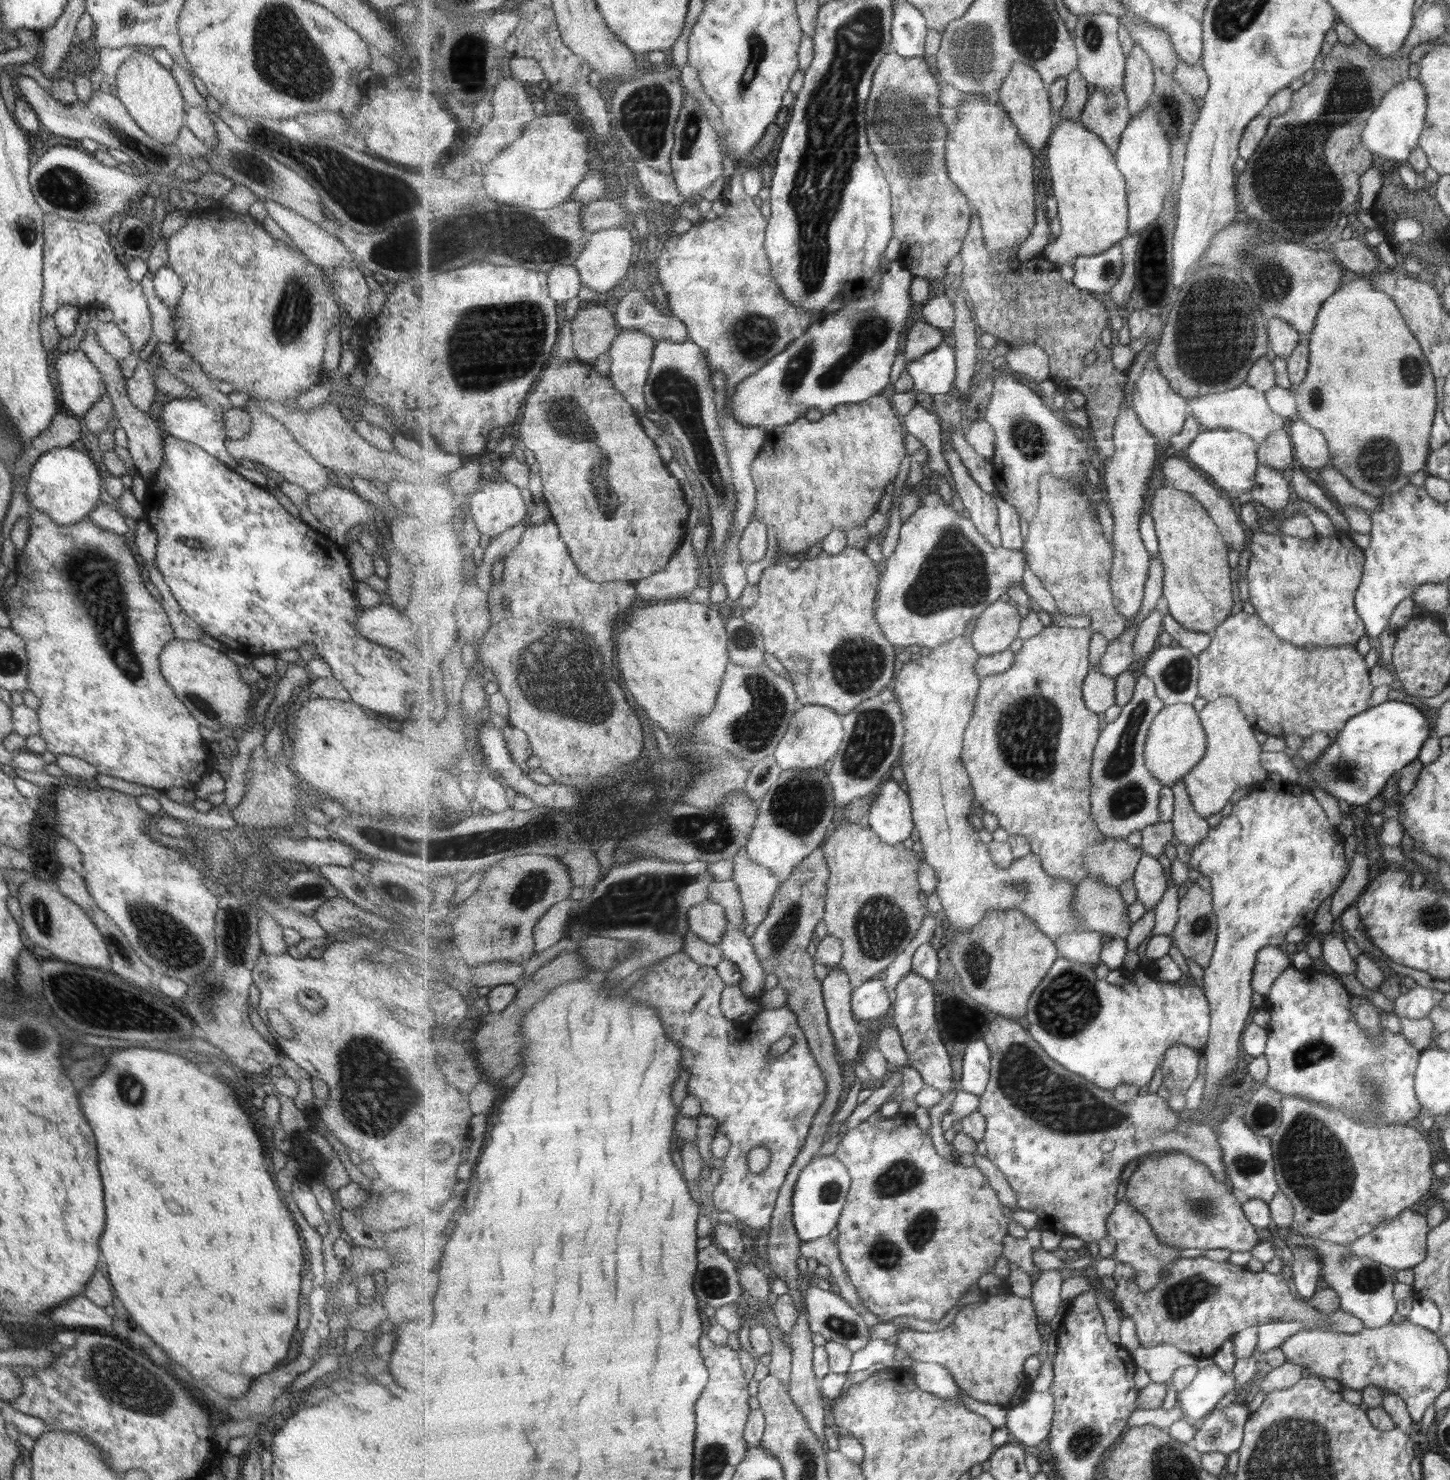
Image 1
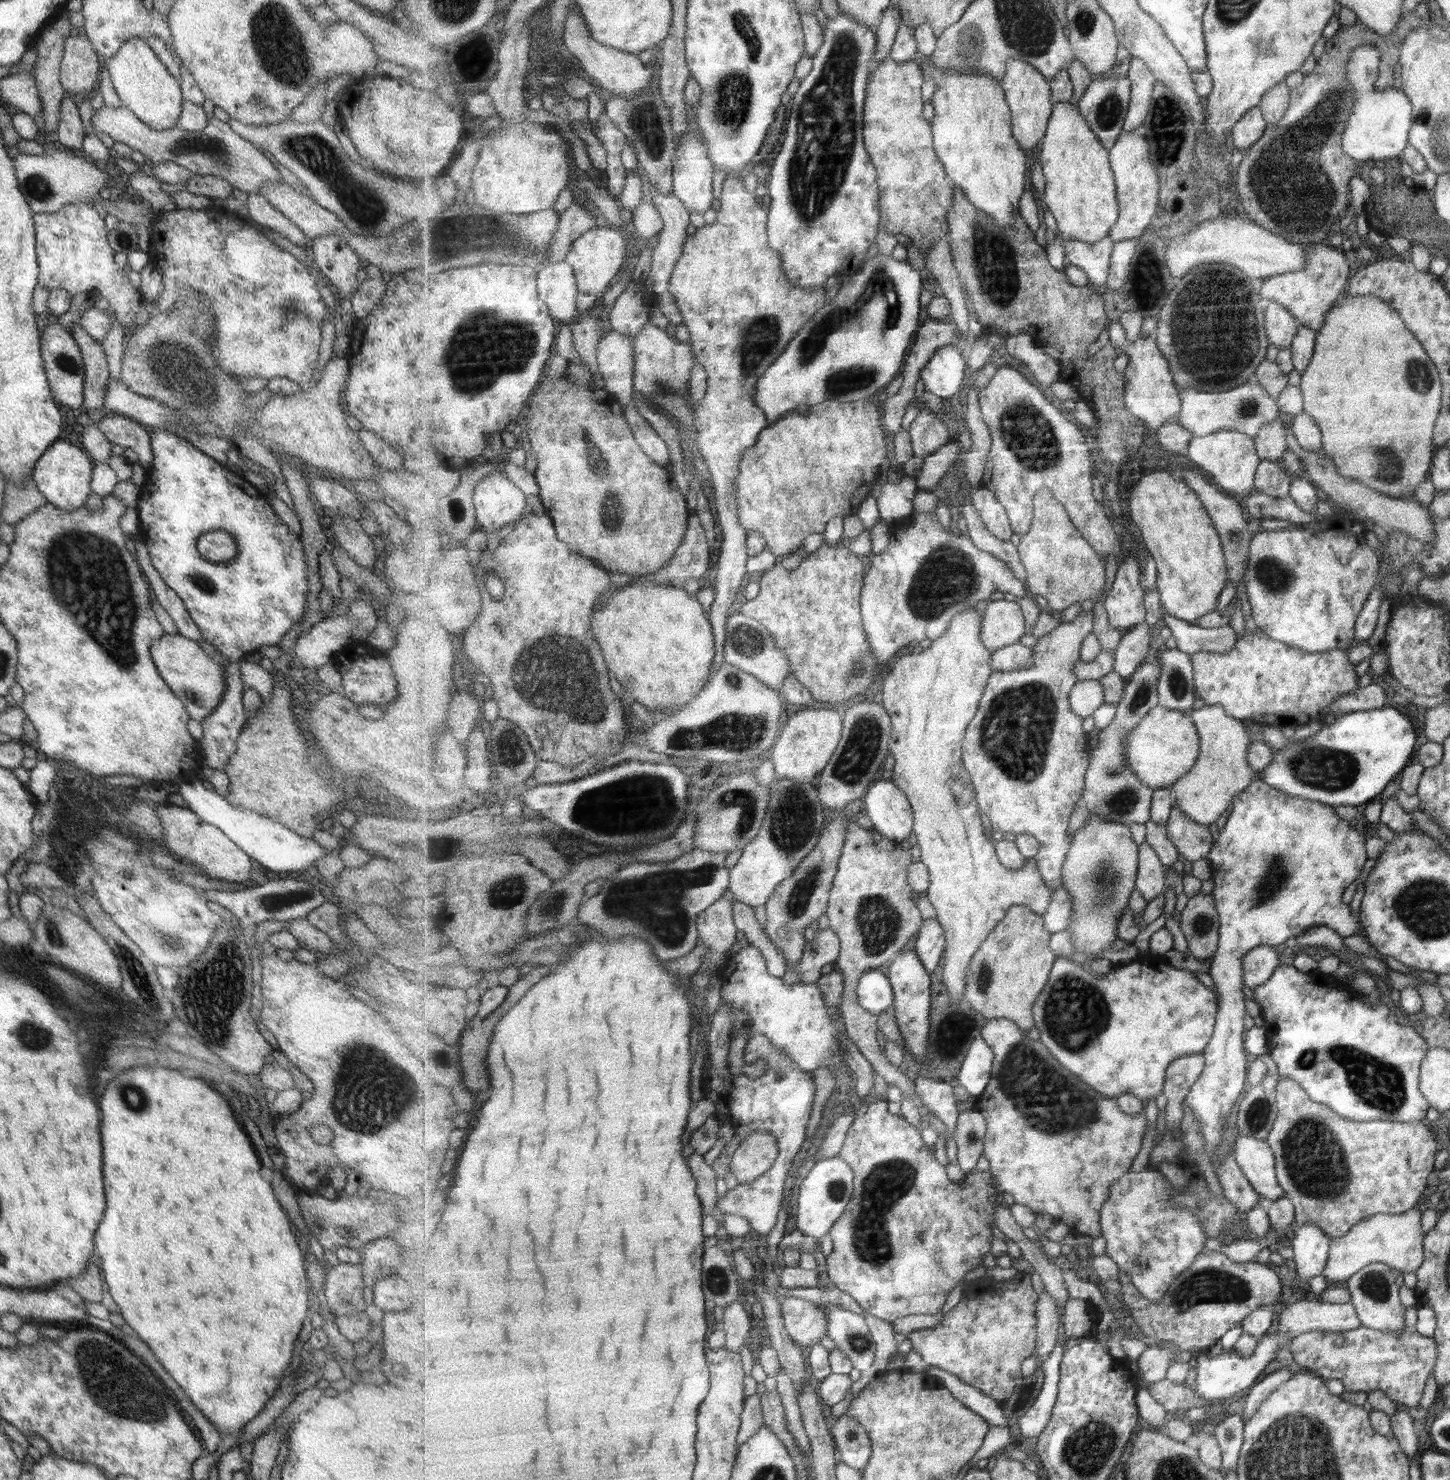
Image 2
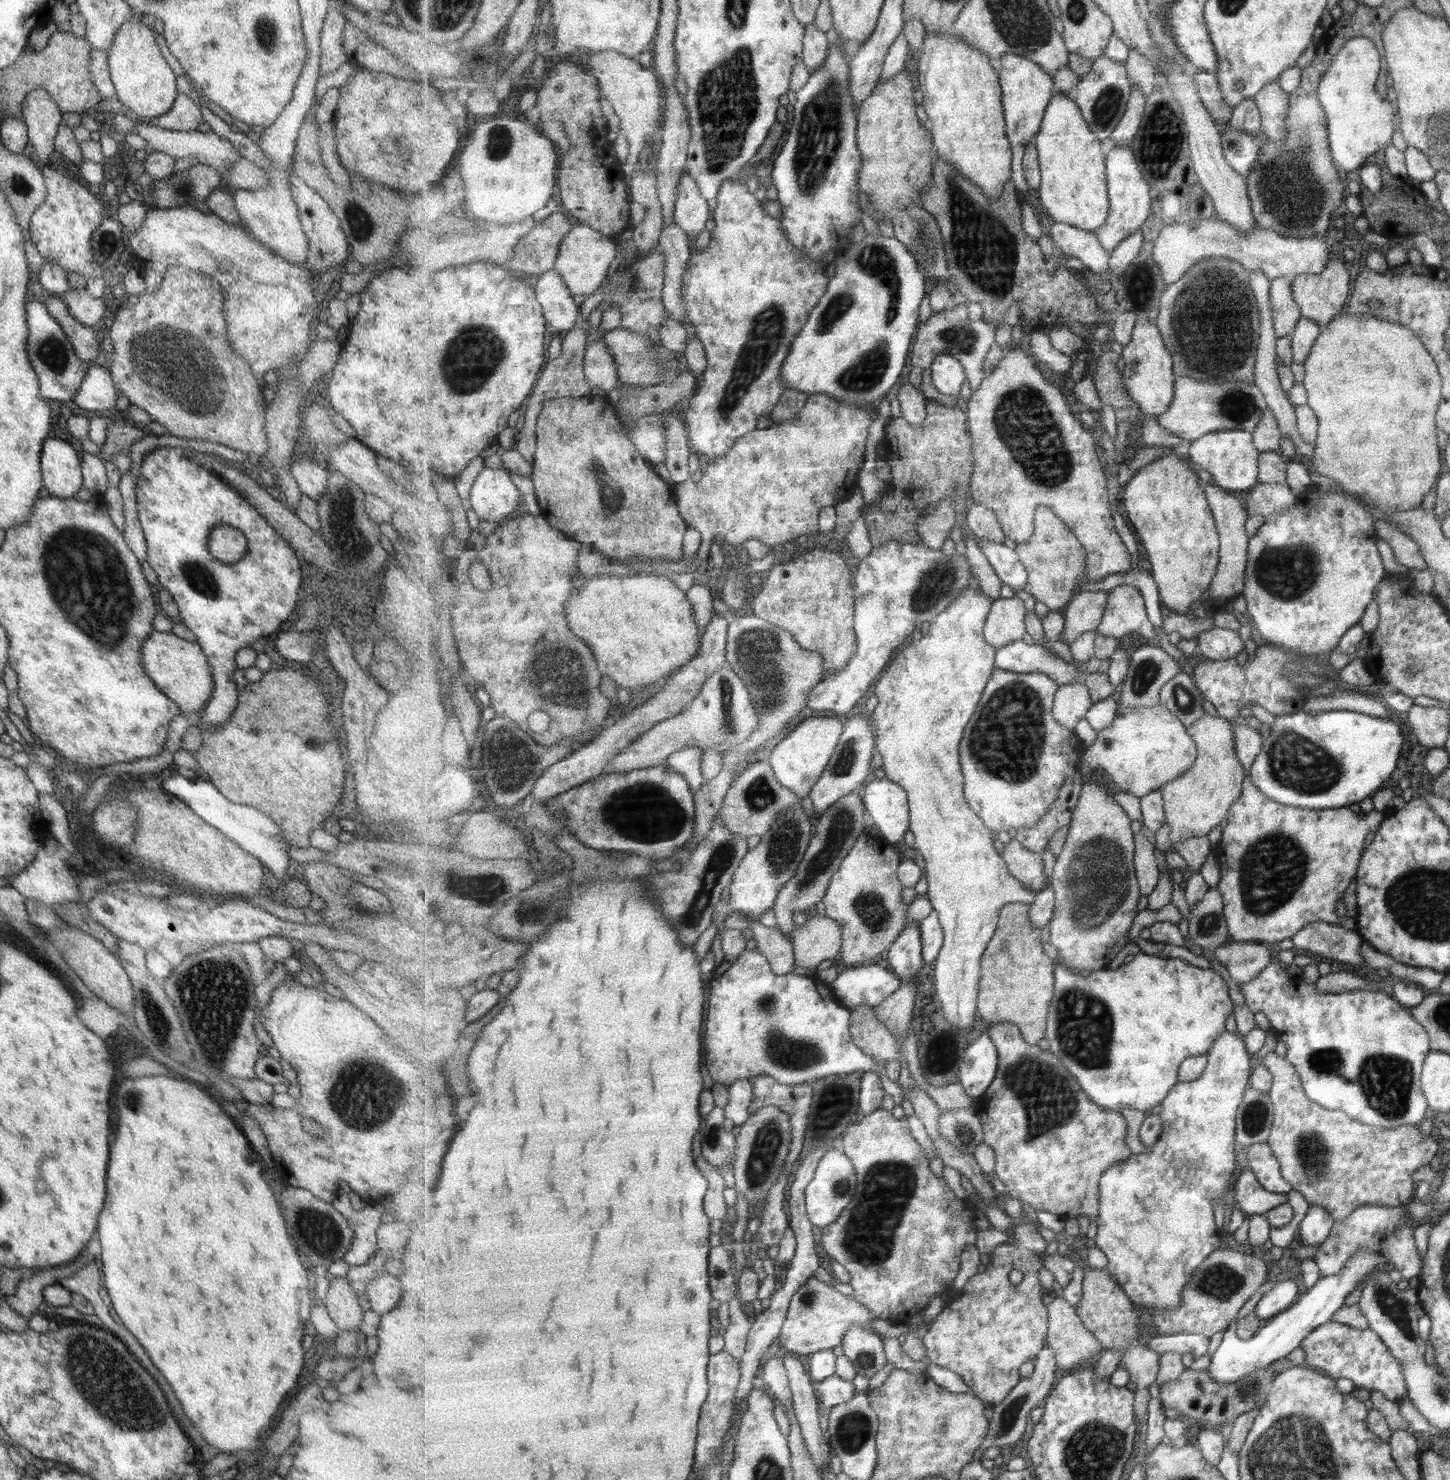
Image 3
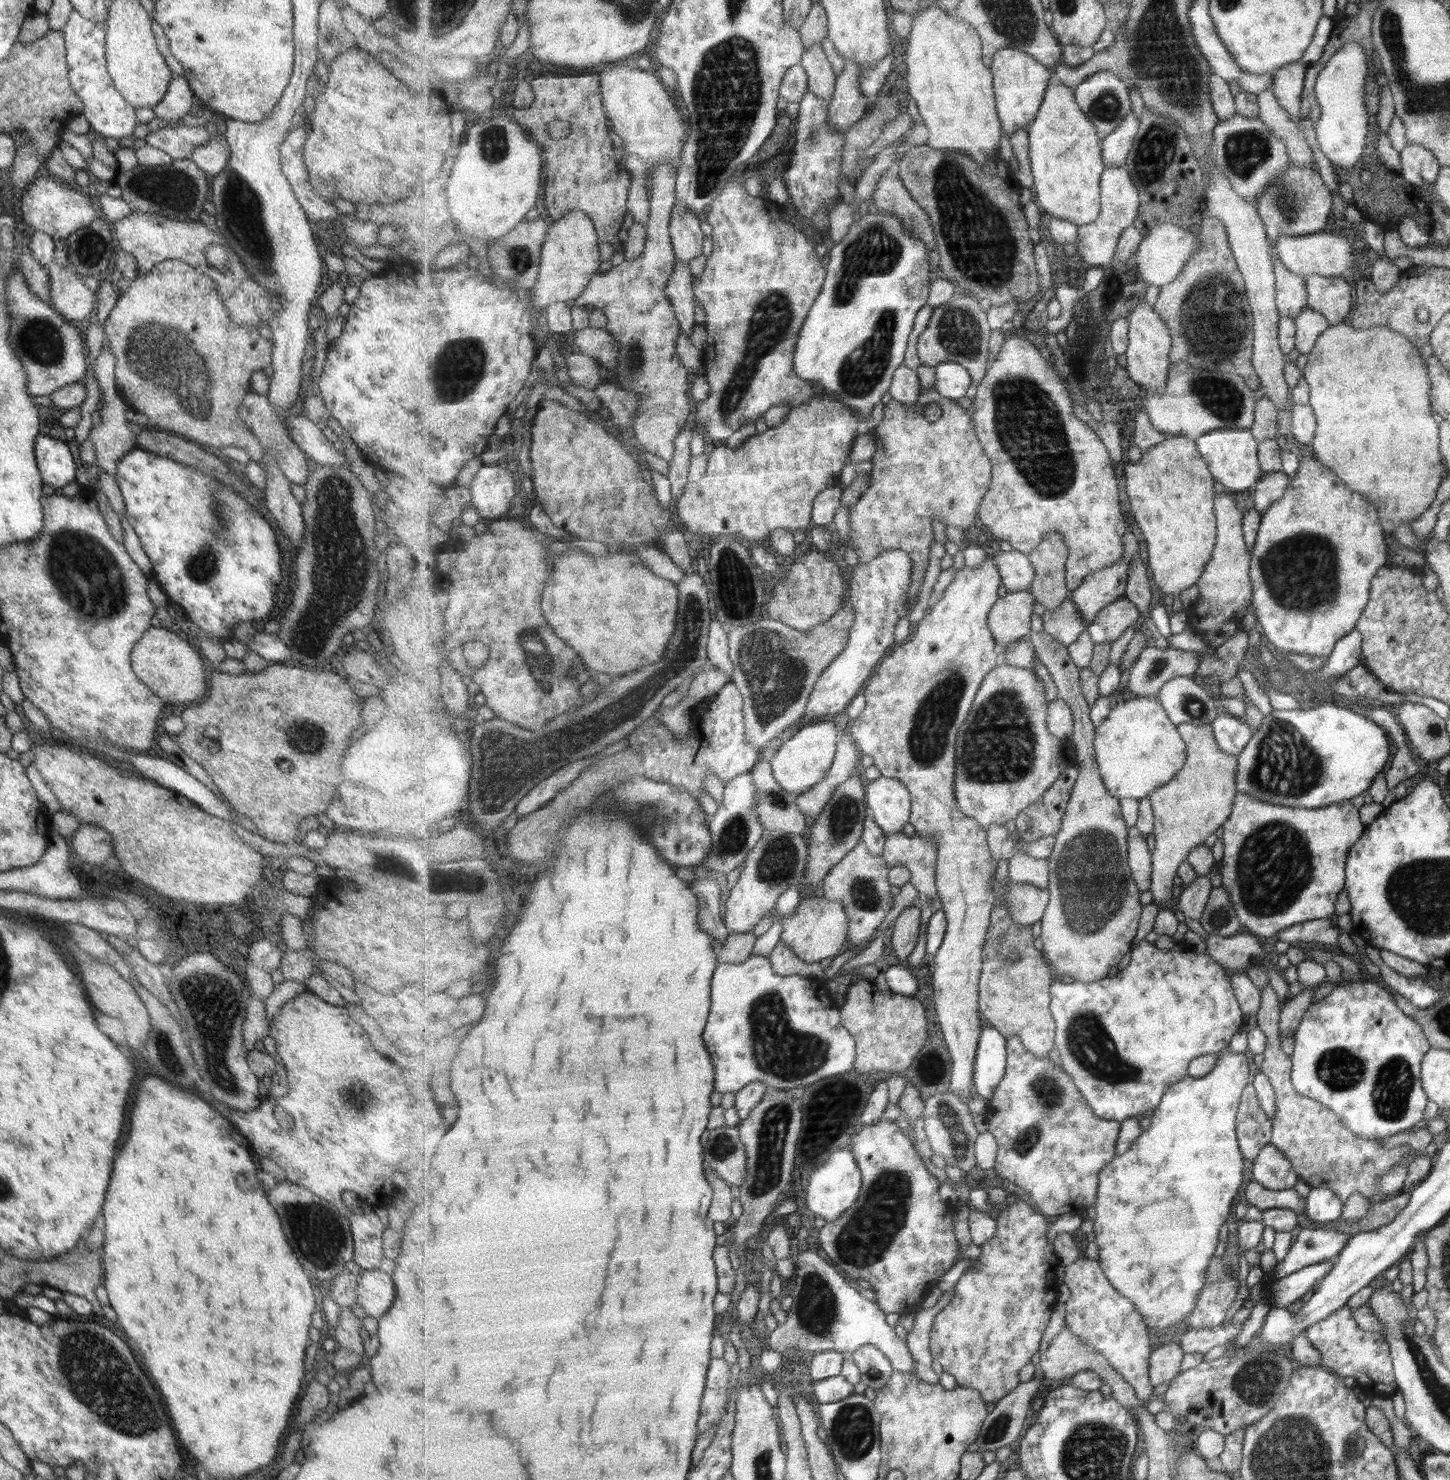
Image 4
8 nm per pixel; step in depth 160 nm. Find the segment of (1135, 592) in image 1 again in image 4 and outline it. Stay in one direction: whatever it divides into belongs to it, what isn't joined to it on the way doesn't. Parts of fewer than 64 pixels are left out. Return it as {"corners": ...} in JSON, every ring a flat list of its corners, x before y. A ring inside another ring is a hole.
{"corners":[[1127,597,1118,598,1101,613,1095,621,1089,625,1088,633,1092,636,1095,644,1111,643,1121,638,1127,628,1133,627,1141,618,1141,613,1134,602]]}

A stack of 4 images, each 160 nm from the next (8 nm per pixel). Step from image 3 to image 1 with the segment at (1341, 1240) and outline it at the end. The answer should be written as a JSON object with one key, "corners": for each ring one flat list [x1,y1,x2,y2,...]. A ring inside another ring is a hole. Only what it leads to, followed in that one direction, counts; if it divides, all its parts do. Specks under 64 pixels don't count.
{"corners":[[1405,1208,1392,1219,1380,1222,1371,1232,1356,1238,1347,1246,1348,1253,1357,1258,1370,1258,1396,1271,1411,1268,1426,1255,1426,1234,1429,1229,1424,1216]]}

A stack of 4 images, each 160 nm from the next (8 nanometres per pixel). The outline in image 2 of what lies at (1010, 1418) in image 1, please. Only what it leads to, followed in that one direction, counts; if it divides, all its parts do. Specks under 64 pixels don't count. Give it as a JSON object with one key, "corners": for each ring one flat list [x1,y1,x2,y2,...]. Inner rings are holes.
{"corners":[[1062,1334,1059,1339,1059,1344,1055,1346,1055,1350,1051,1352,1047,1362,1043,1362,1043,1371,1046,1372,1046,1382,1042,1388,1041,1394,1037,1397,1035,1404,1031,1410,1027,1410,1019,1419,1021,1437,1039,1438,1041,1432,1049,1424,1052,1417,1054,1406,1058,1399,1060,1385,1060,1369,1063,1361,1066,1348,1063,1343]]}

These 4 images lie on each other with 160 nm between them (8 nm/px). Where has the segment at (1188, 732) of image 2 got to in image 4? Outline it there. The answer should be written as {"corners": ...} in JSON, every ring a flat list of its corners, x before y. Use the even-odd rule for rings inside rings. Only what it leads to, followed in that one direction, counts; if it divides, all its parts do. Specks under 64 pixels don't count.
{"corners":[[1134,696,1118,704,1103,722,1096,727,1096,758,1107,790,1117,798,1147,798,1157,788,1171,782,1184,767,1188,757,1188,746,1158,698]]}

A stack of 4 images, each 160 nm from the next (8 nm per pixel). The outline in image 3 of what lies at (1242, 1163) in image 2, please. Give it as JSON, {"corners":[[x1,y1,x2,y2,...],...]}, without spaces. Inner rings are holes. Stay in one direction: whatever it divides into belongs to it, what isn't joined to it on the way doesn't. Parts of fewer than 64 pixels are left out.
{"corners":[[1266,1142,1250,1144,1246,1149,1247,1167,1261,1188,1267,1192,1285,1195,1292,1190,1290,1184,1282,1177,1274,1153]]}

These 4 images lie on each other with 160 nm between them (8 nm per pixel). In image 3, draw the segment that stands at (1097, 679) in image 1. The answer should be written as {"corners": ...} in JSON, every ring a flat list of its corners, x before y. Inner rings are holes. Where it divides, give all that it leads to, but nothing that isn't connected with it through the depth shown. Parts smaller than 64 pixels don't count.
{"corners":[[1084,682,1063,684,1055,695,1054,717,1059,724,1073,731,1093,705,1091,693]]}

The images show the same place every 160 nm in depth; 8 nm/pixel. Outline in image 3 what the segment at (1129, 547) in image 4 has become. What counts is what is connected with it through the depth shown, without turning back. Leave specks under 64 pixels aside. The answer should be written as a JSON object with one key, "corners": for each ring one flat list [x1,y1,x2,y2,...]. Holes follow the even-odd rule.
{"corners":[[1078,591,1070,604,1064,609,1067,628,1060,640,1068,646,1083,633,1096,632,1102,625,1110,591]]}

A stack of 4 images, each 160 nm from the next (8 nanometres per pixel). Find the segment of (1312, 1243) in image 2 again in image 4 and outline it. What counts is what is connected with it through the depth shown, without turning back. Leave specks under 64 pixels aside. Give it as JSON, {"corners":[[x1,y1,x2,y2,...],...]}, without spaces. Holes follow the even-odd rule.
{"corners":[[1311,1186,1304,1198,1304,1214,1312,1222,1312,1226,1321,1227,1340,1216,1341,1201,1333,1190,1324,1186]]}

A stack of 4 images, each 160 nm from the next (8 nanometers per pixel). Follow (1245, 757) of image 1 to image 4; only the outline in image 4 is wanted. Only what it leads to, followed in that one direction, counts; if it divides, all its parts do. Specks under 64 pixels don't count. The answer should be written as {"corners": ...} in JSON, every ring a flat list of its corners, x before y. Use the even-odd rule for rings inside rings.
{"corners":[[1183,723,1178,725,1178,729,1188,746,1186,764,1171,782,1160,786,1149,796,1155,815,1156,836,1155,851,1152,852,1154,861,1150,892,1153,902,1160,904,1161,908,1173,909,1179,921,1184,922,1186,914,1179,904,1173,902,1173,893,1177,889,1173,886,1173,878,1178,876,1179,867,1188,861,1190,853,1197,846,1203,845,1213,830,1220,828,1230,817,1233,800,1237,796,1237,758,1228,755,1218,746,1210,724,1197,726]]}

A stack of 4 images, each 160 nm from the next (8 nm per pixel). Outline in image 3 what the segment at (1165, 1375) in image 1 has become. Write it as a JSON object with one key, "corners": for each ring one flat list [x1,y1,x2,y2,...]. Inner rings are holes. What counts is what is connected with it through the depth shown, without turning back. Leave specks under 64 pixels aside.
{"corners":[[1088,1267,1084,1274,1084,1295,1077,1307,1077,1316,1084,1326,1101,1342,1105,1350,1119,1351,1122,1354,1119,1367,1127,1370,1129,1379,1136,1385,1135,1416,1145,1424,1148,1419,1148,1406,1151,1400,1149,1386,1157,1382,1161,1355,1141,1344,1139,1336,1139,1312,1135,1312,1136,1303,1123,1290,1117,1279,1102,1268]]}

